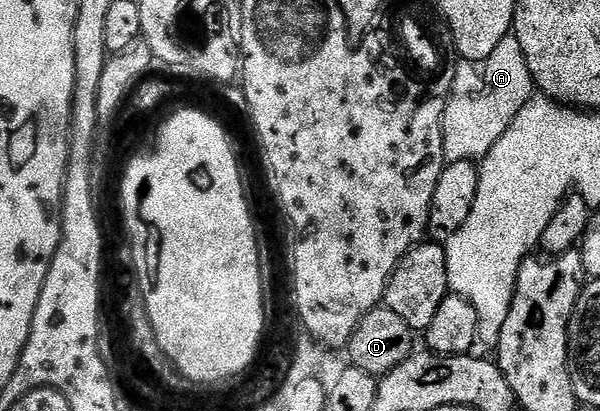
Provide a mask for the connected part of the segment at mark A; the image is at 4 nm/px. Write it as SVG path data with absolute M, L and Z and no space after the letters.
M510 34L503 38L503 42L499 42L499 46L495 46L495 50L491 50L491 54L487 54L487 58L482 60L461 60L460 63L453 68L453 85L449 91L449 98L445 102L445 113L441 119L441 129L443 130L443 142L446 146L453 144L482 144L488 146L499 142L499 138L503 138L503 134L507 130L507 126L511 126L511 122L515 122L515 114L519 114L519 110L523 110L523 106L528 100L534 99L535 85L531 78L531 70L527 70L527 62L523 58L523 46L519 46L516 36Z

